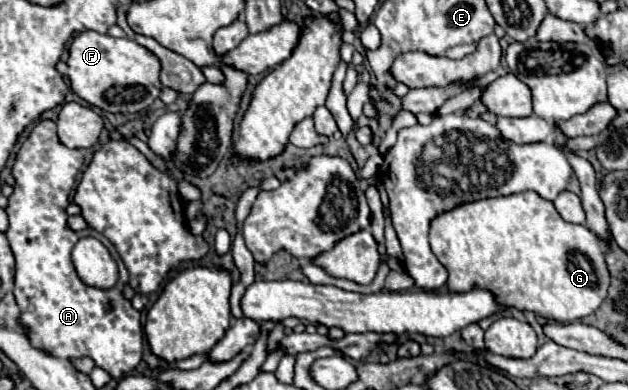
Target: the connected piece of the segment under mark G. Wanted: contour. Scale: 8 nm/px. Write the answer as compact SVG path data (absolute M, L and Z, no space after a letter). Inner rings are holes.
M519 192L455 206L433 218L429 238L433 254L449 272L447 286L451 292L467 292L475 286L487 288L497 294L501 304L517 310L531 310L555 322L585 318L593 314L607 296L611 278L599 248L599 238L581 224L565 222L557 214L553 202L541 198L537 192Z

